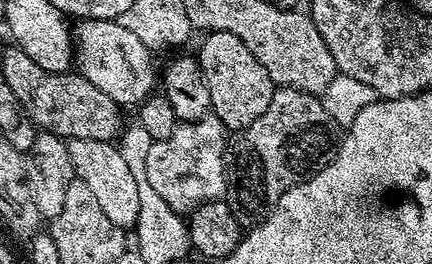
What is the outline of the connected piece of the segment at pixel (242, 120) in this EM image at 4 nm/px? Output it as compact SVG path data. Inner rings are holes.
M218 30L206 33L201 42L199 61L201 71L207 84L211 112L219 116L226 131L240 132L255 124L263 112L267 112L267 104L271 104L271 96L275 89L271 76L255 56L251 56L251 48L239 40L231 32Z

